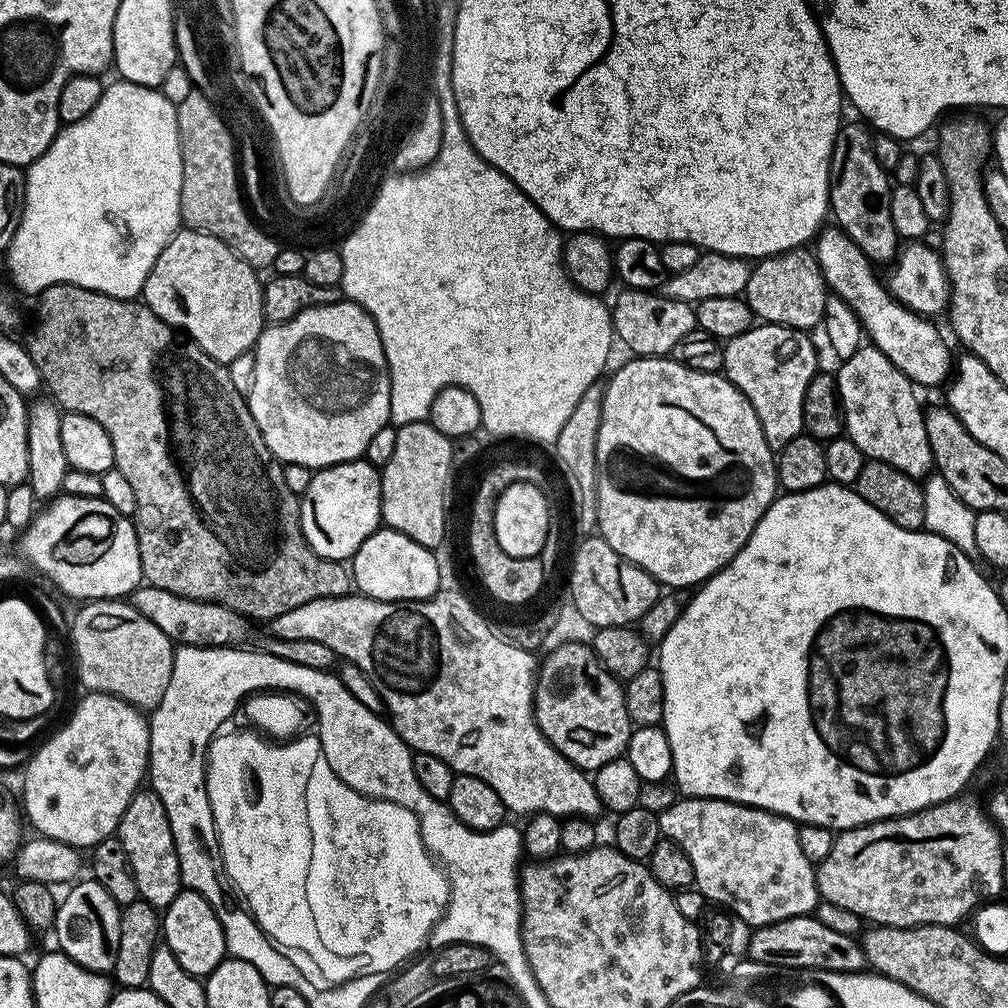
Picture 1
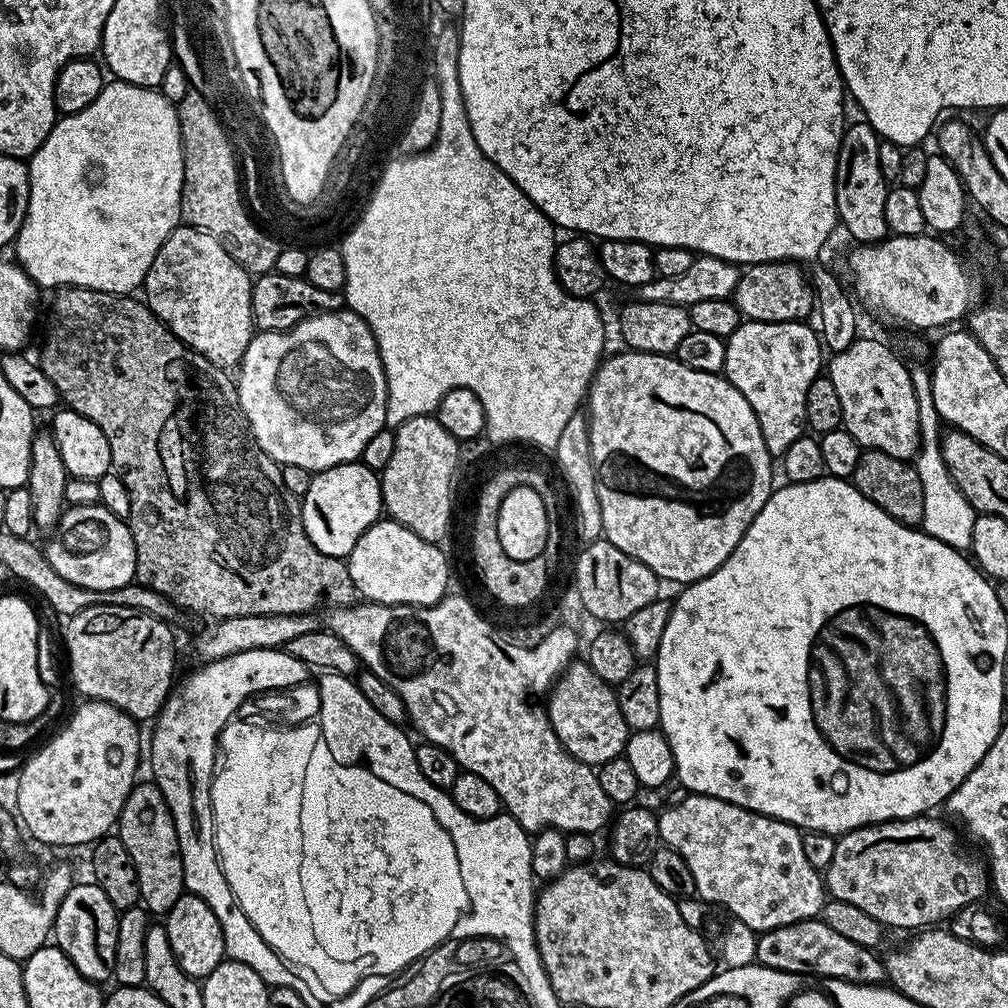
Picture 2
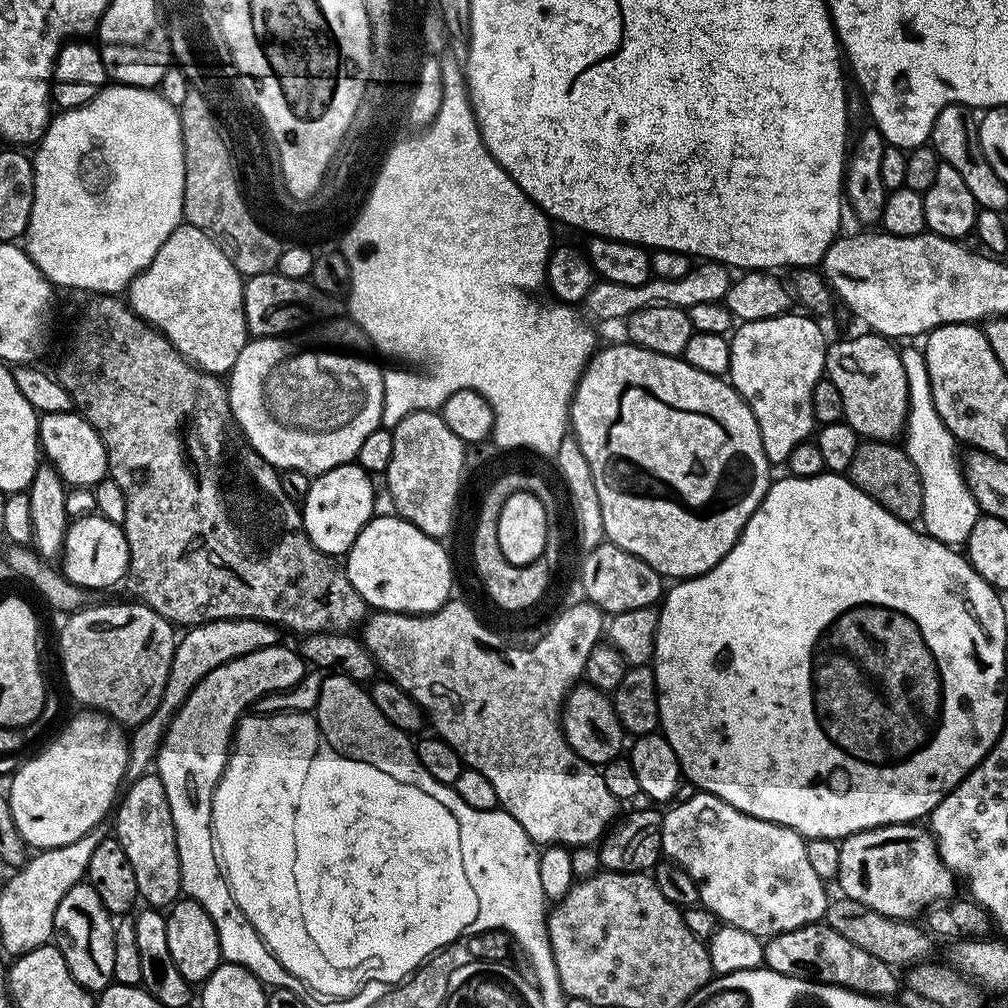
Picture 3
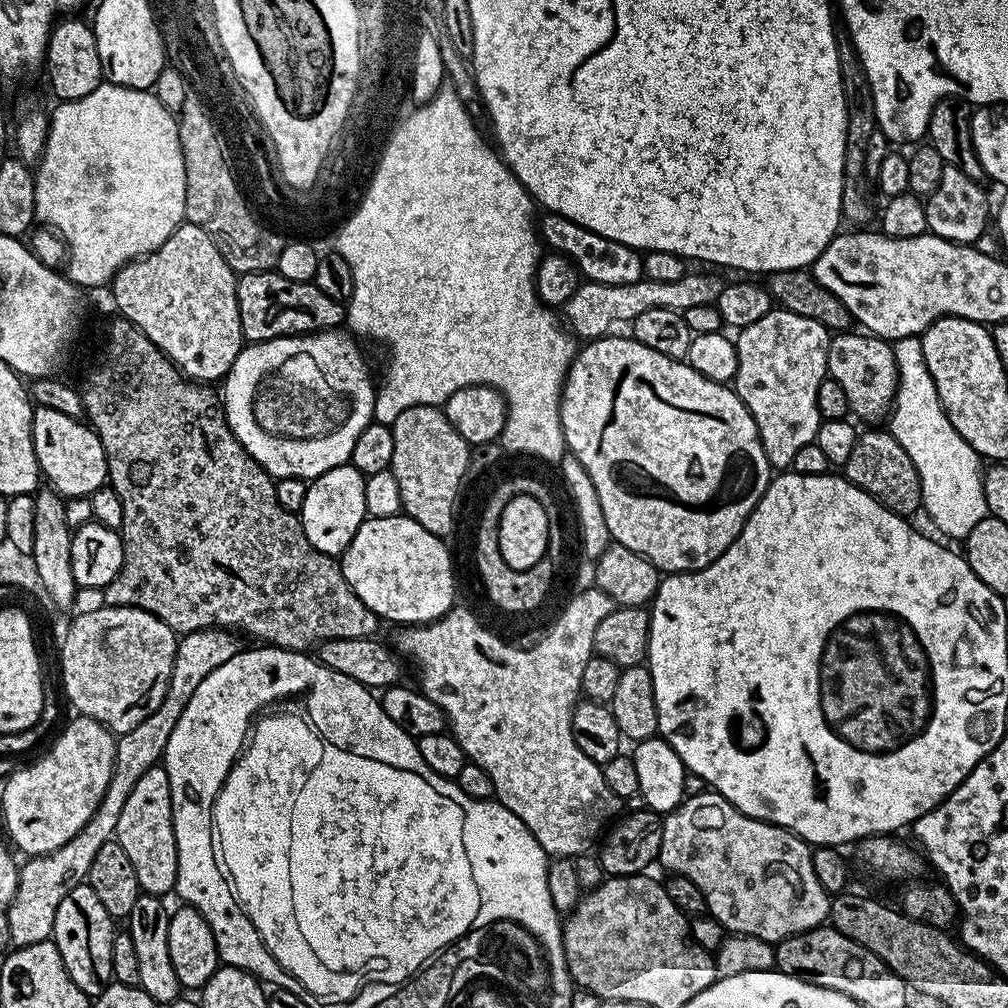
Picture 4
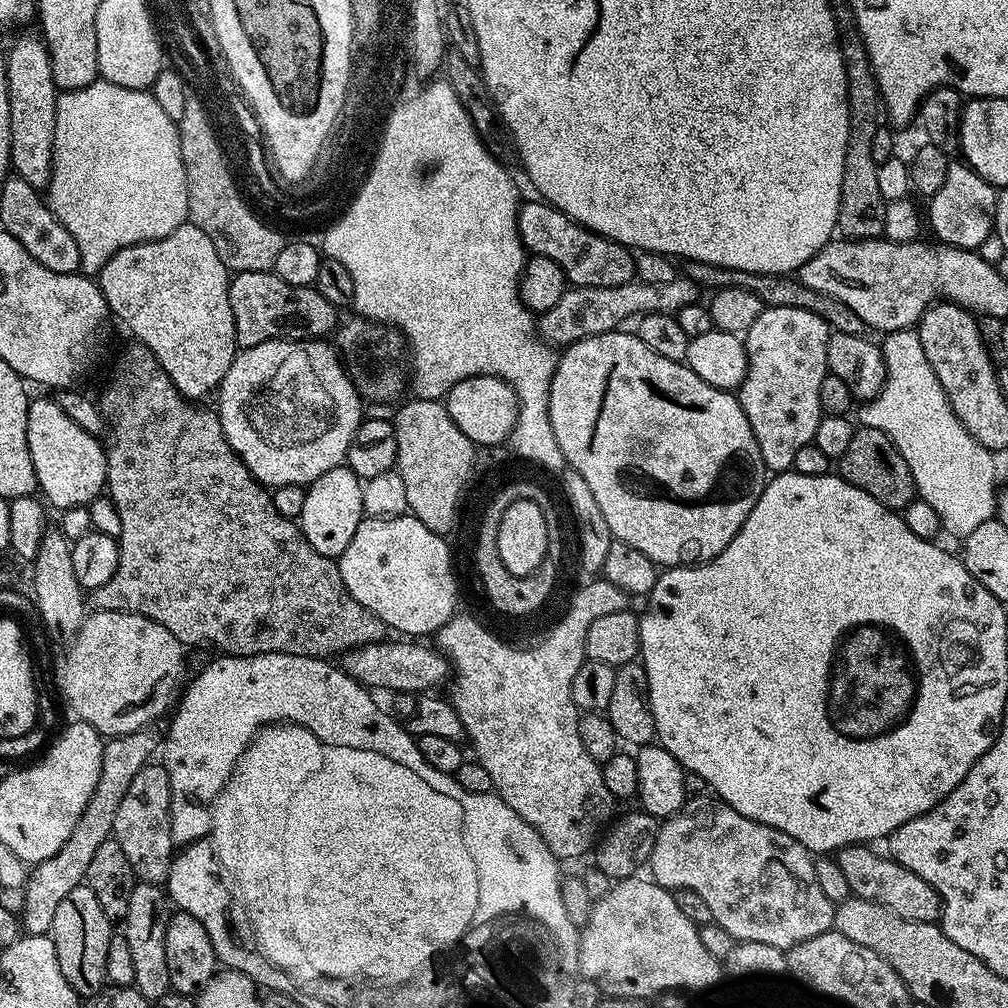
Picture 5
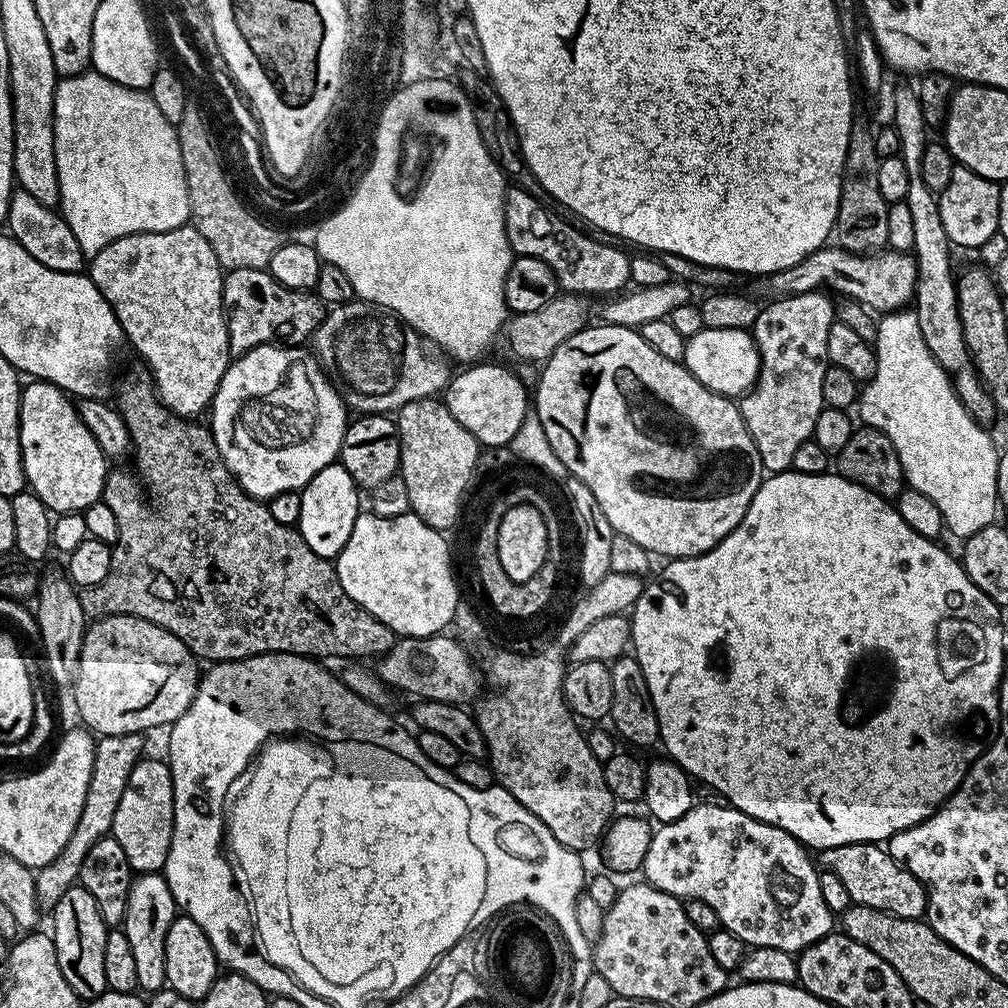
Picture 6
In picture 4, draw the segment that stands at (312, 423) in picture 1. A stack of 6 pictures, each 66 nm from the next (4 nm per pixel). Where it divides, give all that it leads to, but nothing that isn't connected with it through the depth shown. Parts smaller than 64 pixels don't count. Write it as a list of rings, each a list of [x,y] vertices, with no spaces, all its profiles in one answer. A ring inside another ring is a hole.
[[[342,330],[314,332],[314,344],[308,335],[283,336],[273,340],[264,340],[261,344],[249,343],[240,349],[238,358],[234,358],[234,366],[222,381],[222,407],[228,425],[238,442],[248,451],[248,457],[263,466],[264,471],[276,480],[282,478],[298,478],[309,482],[317,476],[326,474],[326,470],[334,470],[338,466],[349,463],[352,459],[354,442],[358,442],[358,434],[366,430],[368,424],[374,420],[374,402],[376,401],[377,385],[372,385],[372,376],[368,373],[368,364],[360,353],[357,341],[351,335],[342,338]],[[288,346],[296,346],[294,350],[320,350],[320,370],[326,374],[330,384],[356,384],[350,392],[354,398],[354,412],[348,420],[346,428],[336,434],[336,442],[284,442],[284,440],[270,440],[270,436],[262,434],[252,418],[250,418],[250,392],[258,378],[280,364],[280,358],[288,356]]]

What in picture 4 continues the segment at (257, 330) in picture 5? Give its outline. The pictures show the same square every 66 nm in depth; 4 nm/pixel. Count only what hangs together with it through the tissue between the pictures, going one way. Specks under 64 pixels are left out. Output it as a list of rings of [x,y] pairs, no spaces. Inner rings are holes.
[[[275,270],[271,272],[246,272],[237,279],[236,297],[238,298],[238,314],[242,322],[242,334],[245,341],[261,344],[264,340],[273,340],[283,336],[306,336],[309,332],[327,332],[336,330],[345,323],[345,305],[329,298],[324,291],[312,281],[290,282],[290,278],[282,278],[282,274]]]

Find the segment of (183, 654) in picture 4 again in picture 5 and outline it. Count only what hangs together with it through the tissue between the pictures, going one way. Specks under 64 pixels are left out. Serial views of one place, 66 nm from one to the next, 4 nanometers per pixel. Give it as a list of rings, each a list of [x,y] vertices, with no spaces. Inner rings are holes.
[[[152,726],[139,728],[125,736],[111,737],[105,743],[102,774],[98,776],[98,786],[94,788],[94,794],[90,796],[90,802],[86,806],[82,818],[78,818],[70,838],[66,838],[66,842],[58,850],[58,854],[46,858],[41,864],[35,865],[28,872],[28,883],[24,886],[24,907],[22,909],[22,928],[27,935],[42,936],[51,933],[54,913],[57,912],[62,898],[66,898],[66,894],[70,894],[70,890],[74,890],[84,883],[84,875],[87,868],[90,867],[91,860],[94,859],[94,853],[98,850],[98,846],[102,846],[102,842],[106,842],[112,836],[114,818],[118,818],[118,806],[122,806],[122,798],[126,798],[126,790],[130,790],[130,782],[134,782],[134,777],[137,776],[138,770],[145,768],[153,759],[152,751],[155,748],[157,751],[158,740],[156,744],[156,732],[154,729],[155,727]]]

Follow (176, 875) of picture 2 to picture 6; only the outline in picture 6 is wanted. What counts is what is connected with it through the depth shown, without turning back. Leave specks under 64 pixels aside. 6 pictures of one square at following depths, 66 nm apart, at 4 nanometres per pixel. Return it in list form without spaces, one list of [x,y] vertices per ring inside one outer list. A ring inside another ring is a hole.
[[[141,758],[130,770],[128,789],[114,813],[111,836],[122,846],[133,873],[160,872],[164,867],[174,826],[174,786],[172,771],[163,759]]]

